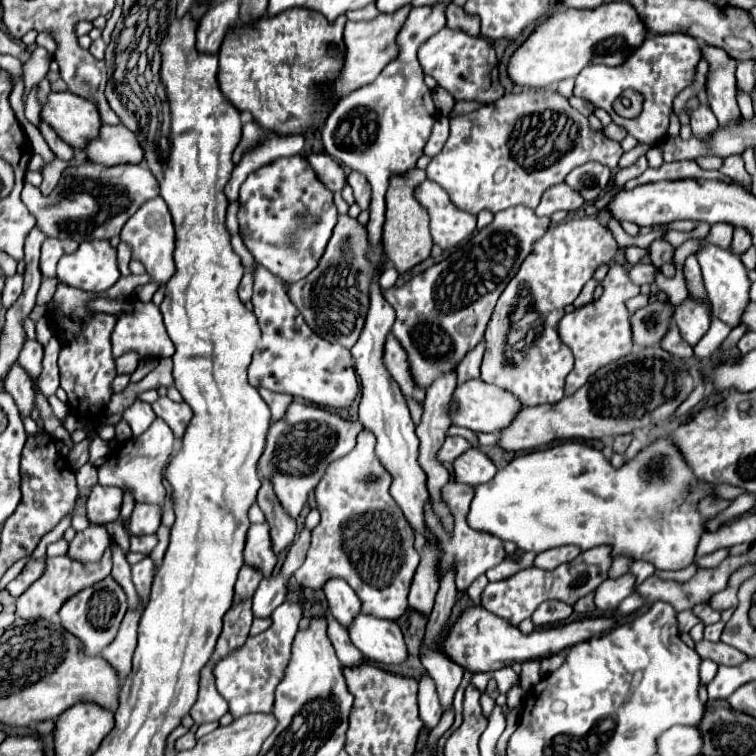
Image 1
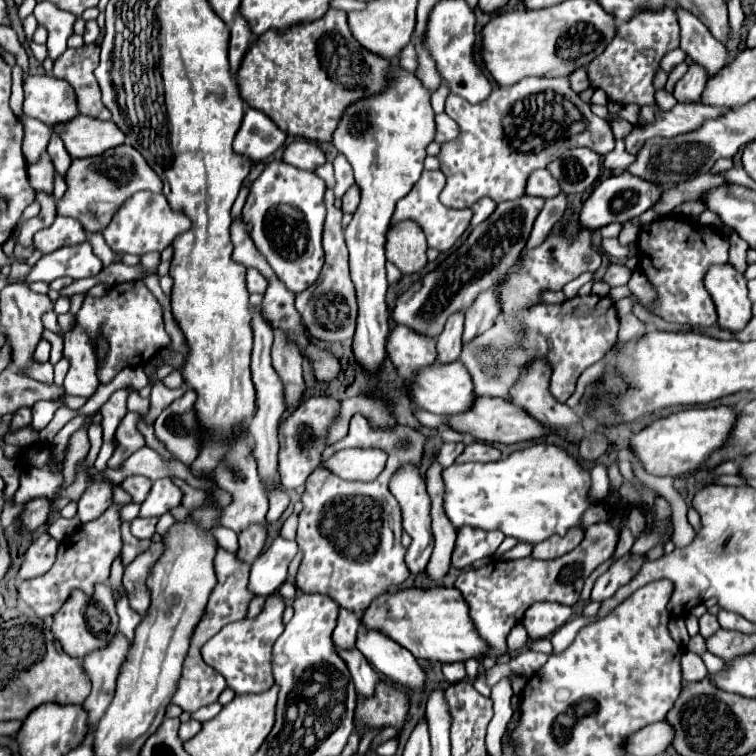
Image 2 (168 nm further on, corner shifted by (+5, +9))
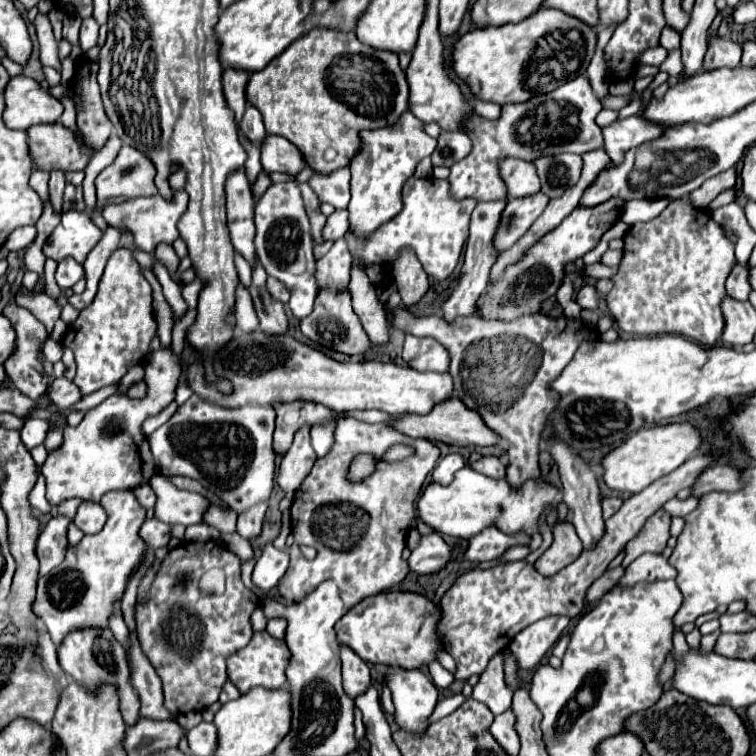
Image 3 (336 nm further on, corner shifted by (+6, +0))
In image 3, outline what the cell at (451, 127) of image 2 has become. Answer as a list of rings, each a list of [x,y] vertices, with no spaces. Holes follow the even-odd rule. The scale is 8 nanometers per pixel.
[[[441,131],[437,141],[439,141],[439,145],[431,155],[433,165],[451,167],[453,163],[463,159],[471,151],[471,141],[461,131]]]

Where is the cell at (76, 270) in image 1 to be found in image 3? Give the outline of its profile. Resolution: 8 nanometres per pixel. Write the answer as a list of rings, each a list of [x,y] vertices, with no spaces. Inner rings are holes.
[[[67,257],[63,261],[59,261],[57,265],[57,273],[55,273],[55,279],[57,279],[57,285],[61,289],[71,289],[77,281],[81,281],[85,277],[85,269],[81,263],[77,263],[73,257]]]

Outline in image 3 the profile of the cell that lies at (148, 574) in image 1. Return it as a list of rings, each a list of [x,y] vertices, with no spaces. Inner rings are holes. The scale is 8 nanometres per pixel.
[[[207,541],[207,543],[183,543],[177,549],[169,551],[169,555],[163,559],[151,587],[149,597],[143,603],[135,603],[135,625],[137,635],[143,647],[143,653],[151,661],[153,669],[163,681],[163,695],[165,695],[165,707],[173,715],[189,713],[189,711],[203,711],[205,707],[213,705],[219,699],[219,693],[227,681],[225,673],[225,657],[231,653],[231,649],[241,649],[249,643],[253,637],[251,627],[251,613],[261,605],[261,599],[257,593],[247,589],[241,581],[241,561],[235,553],[231,553],[221,541]],[[221,567],[227,575],[225,591],[221,595],[203,595],[199,591],[199,579],[207,569]],[[179,575],[187,575],[187,587],[177,585]]]

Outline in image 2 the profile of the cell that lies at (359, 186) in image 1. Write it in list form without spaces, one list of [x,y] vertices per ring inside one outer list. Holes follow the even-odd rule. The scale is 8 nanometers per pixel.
[[[354,184],[344,196],[342,196],[342,212],[344,214],[354,214],[358,208],[358,200],[360,200],[360,188]]]

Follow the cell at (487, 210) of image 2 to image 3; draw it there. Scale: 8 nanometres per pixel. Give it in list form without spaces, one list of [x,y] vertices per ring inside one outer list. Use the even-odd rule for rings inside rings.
[[[489,201],[489,203],[477,203],[473,215],[471,215],[471,235],[465,247],[465,265],[461,271],[459,285],[451,291],[449,299],[443,303],[443,317],[445,321],[455,321],[457,317],[471,317],[477,313],[477,301],[479,295],[485,291],[489,283],[489,269],[493,265],[493,233],[497,229],[497,221],[501,219],[501,211],[505,209],[505,201]]]

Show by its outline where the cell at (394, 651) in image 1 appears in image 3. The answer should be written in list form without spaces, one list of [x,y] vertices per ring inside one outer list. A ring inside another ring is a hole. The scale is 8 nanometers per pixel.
[[[389,667],[385,683],[393,695],[395,721],[401,729],[421,733],[437,703],[437,687],[421,671]]]

